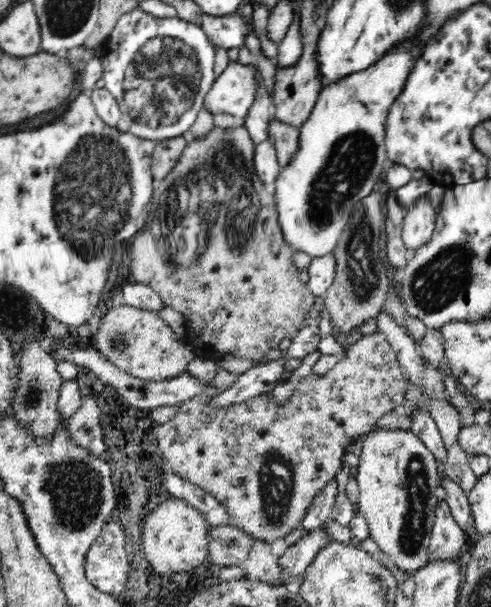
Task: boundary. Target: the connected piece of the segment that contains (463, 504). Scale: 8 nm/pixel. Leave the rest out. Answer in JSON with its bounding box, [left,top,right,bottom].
[441,474,475,536]

